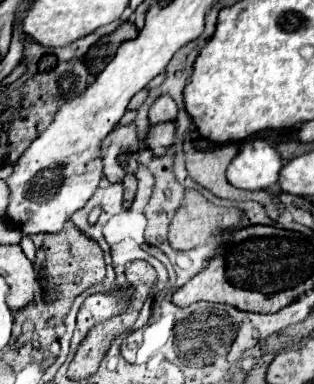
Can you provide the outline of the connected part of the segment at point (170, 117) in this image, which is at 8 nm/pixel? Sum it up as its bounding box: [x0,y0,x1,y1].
[150,97,178,125]

